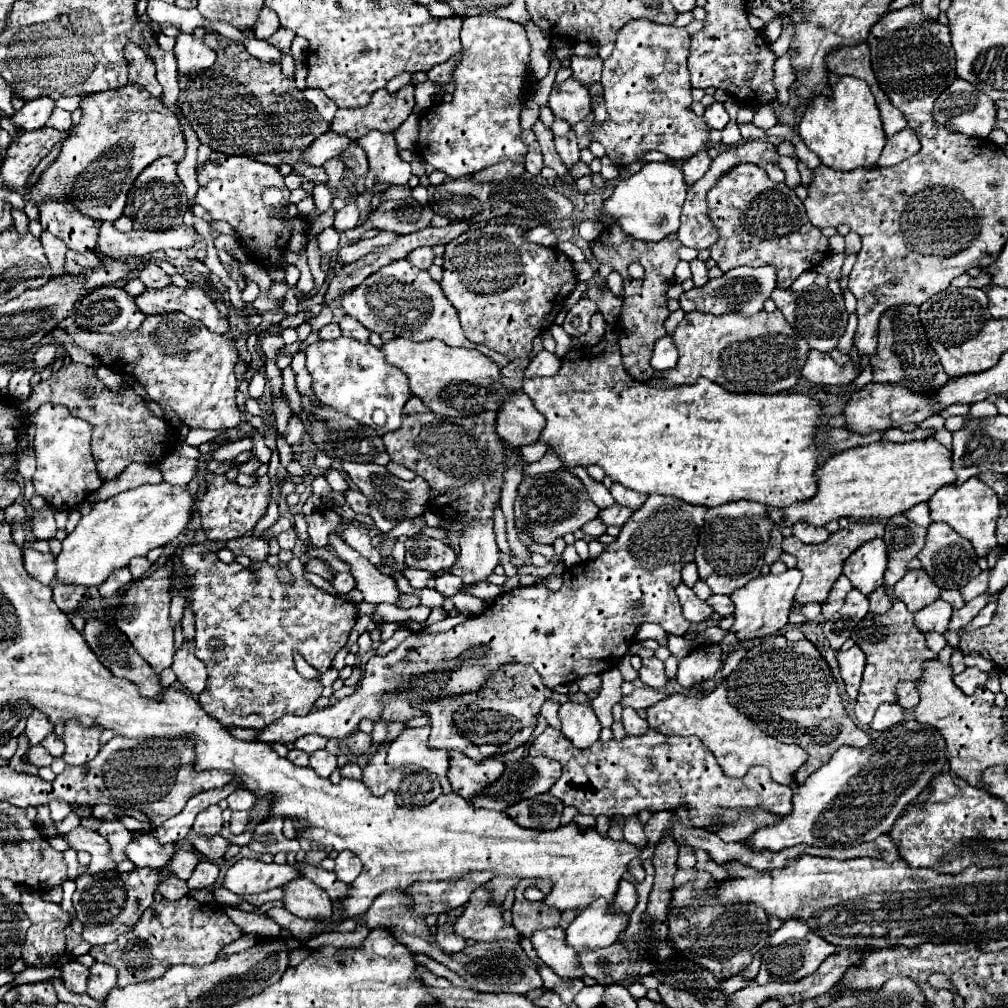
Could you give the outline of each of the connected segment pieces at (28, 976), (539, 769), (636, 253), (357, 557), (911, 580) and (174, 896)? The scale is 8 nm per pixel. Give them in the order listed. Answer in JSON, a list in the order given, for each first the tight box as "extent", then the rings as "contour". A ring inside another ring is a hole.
[{"extent":[14,967,62,983],"contour":[[[42,967],[42,969],[28,969],[16,975],[14,983],[30,983],[30,981],[44,981],[44,979],[62,979],[62,971],[60,967]]]},{"extent":[470,755,560,811],"contour":[[[524,755],[520,761],[514,761],[514,763],[508,763],[506,769],[502,771],[502,775],[498,777],[498,781],[494,781],[492,785],[488,785],[482,793],[476,793],[470,803],[472,807],[476,809],[494,809],[494,811],[504,811],[512,805],[516,805],[518,801],[524,801],[524,799],[532,799],[534,795],[540,795],[540,793],[546,793],[552,783],[560,777],[560,765],[548,757],[530,757],[530,755]]]},{"extent":[588,223,680,383],"contour":[[[614,223],[614,225],[606,227],[602,231],[602,235],[598,239],[590,241],[588,245],[590,245],[594,257],[598,259],[598,263],[610,263],[622,275],[626,295],[624,295],[624,307],[622,307],[620,321],[618,321],[618,325],[620,325],[620,351],[622,351],[622,359],[624,359],[624,369],[634,379],[646,383],[654,375],[654,369],[650,367],[654,343],[666,335],[664,319],[670,315],[670,311],[666,307],[666,291],[674,283],[674,267],[680,261],[678,237],[668,235],[668,239],[662,239],[658,243],[636,241],[628,233],[624,233],[618,223]],[[632,261],[642,263],[642,267],[644,267],[642,279],[632,279],[628,275],[628,265]]]},{"extent":[338,545,400,605],"contour":[[[342,545],[338,549],[338,555],[342,561],[350,565],[350,573],[354,575],[356,585],[364,593],[366,601],[378,601],[388,593],[388,603],[394,603],[394,605],[398,603],[400,591],[392,577],[386,577],[384,573],[380,573],[368,559],[364,559],[360,553],[350,549],[348,545]]]},{"extent":[894,569,940,613],"contour":[[[918,569],[918,571],[908,571],[896,585],[894,585],[894,597],[898,601],[904,601],[910,613],[916,613],[924,609],[926,605],[934,603],[940,597],[940,589],[928,575]]]},{"extent":[158,875,188,901],"contour":[[[170,875],[170,877],[166,877],[166,879],[160,883],[158,891],[160,891],[168,901],[178,901],[178,899],[182,899],[184,895],[188,895],[188,885],[186,885],[184,881],[176,879],[174,875]]]}]

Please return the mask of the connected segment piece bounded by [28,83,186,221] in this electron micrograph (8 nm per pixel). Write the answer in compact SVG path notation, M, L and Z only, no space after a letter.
M128 83L120 89L90 95L80 103L80 107L82 121L64 141L60 157L28 191L36 205L48 195L60 195L66 201L70 201L72 195L72 205L78 207L78 211L84 211L84 215L116 221L124 211L126 195L136 175L140 175L140 171L148 167L152 159L164 155L176 161L184 159L184 135L178 117L138 83Z

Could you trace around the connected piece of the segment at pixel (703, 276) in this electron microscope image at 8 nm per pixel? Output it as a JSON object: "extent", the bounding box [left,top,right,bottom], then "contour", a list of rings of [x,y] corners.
{"extent":[690,259,708,287],"contour":[[[694,259],[694,261],[690,263],[690,267],[692,267],[692,281],[694,281],[694,285],[696,285],[696,287],[706,285],[706,283],[708,283],[708,269],[706,269],[704,261]]]}

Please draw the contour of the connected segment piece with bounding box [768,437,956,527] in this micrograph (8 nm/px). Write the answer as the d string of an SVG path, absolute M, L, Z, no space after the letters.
M932 437L908 443L878 441L846 449L822 463L816 477L818 493L812 501L794 503L786 509L770 507L768 517L780 527L792 527L800 519L820 527L830 519L840 517L886 519L900 511L908 511L922 501L930 501L940 487L956 481L956 473L952 471L952 451Z

